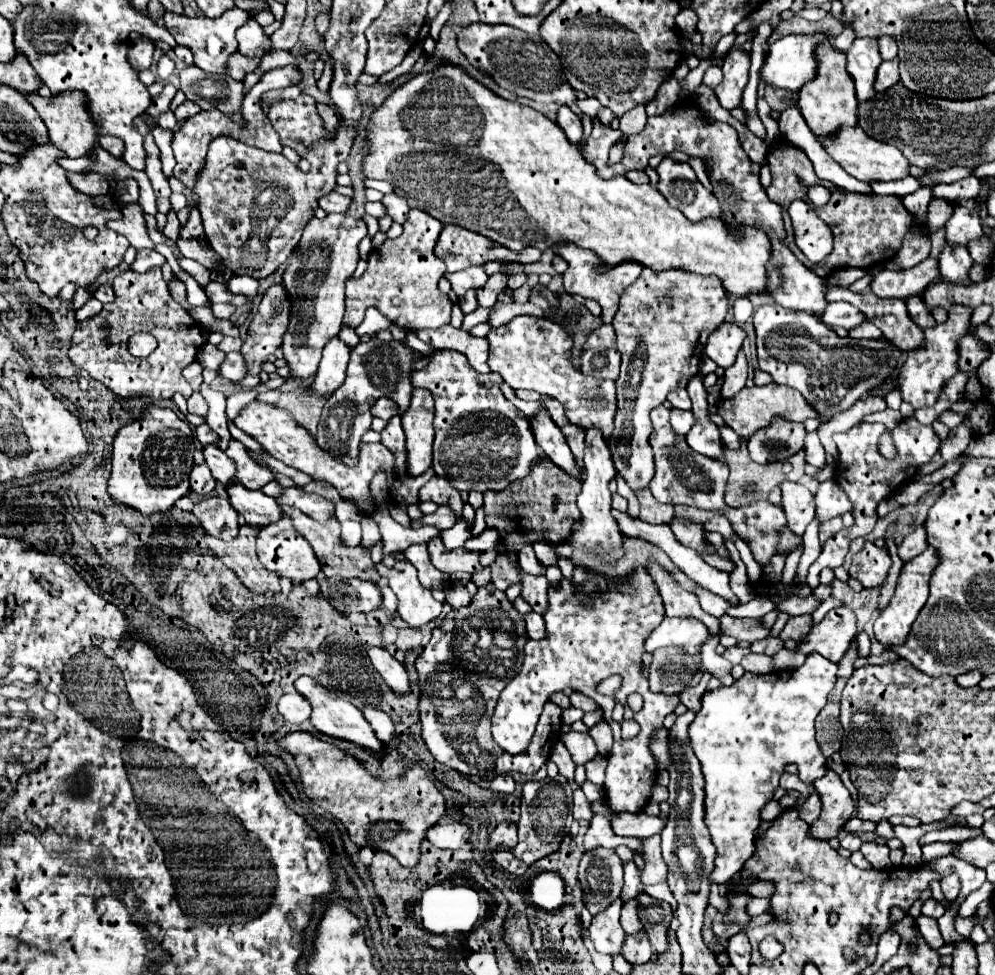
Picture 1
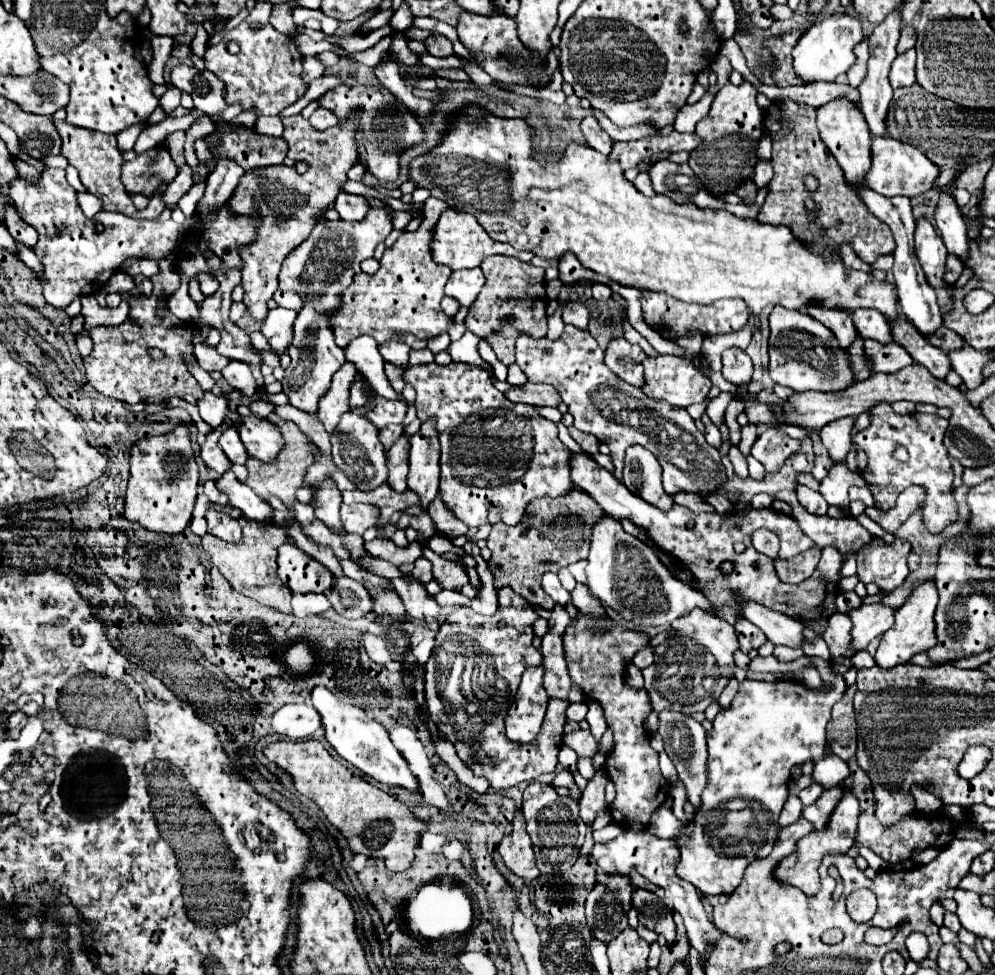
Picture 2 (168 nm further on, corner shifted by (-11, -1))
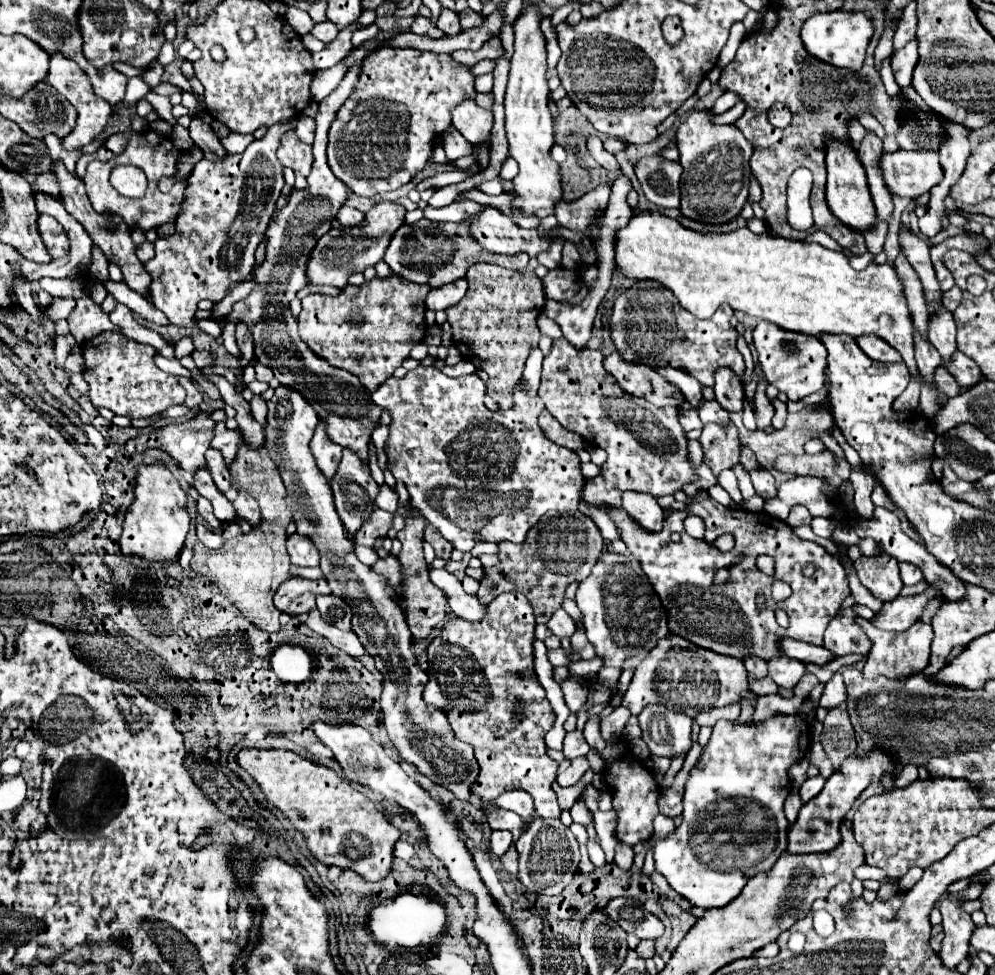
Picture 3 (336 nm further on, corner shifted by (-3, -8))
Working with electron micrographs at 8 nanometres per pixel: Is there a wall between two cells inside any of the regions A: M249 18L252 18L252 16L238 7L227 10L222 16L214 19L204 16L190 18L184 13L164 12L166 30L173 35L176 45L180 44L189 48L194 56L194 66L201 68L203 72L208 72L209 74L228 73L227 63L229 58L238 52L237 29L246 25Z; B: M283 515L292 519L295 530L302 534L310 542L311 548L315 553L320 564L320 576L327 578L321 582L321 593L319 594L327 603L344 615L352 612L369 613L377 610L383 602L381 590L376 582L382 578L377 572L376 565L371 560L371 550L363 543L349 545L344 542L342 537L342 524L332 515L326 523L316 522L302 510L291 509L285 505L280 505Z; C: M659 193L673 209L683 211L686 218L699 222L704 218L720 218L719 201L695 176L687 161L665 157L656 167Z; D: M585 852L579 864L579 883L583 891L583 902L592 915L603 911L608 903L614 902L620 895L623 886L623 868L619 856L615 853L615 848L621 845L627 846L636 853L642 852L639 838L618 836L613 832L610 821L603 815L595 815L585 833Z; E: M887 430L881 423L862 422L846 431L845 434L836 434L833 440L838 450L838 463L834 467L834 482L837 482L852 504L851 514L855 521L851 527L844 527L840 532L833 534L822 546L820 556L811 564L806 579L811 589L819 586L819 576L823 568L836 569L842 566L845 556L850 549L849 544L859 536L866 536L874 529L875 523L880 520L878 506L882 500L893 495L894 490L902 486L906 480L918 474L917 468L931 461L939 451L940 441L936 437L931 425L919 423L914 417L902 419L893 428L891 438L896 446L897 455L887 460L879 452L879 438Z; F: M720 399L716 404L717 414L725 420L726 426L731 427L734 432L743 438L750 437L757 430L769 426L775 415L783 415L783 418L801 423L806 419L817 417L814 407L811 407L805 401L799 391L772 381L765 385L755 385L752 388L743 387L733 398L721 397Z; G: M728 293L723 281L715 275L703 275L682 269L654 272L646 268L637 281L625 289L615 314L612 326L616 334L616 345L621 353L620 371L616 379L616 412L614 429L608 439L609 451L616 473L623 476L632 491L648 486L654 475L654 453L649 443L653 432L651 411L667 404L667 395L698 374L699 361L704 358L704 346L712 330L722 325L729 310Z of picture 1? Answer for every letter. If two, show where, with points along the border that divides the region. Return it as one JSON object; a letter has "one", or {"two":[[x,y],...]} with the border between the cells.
{"A":"one","B":{"two":[[327,578],[331,576],[355,576],[375,583]]},"C":"one","D":{"two":[[614,849],[597,846],[594,849],[585,851]]},"E":"one","F":"one","G":"one"}

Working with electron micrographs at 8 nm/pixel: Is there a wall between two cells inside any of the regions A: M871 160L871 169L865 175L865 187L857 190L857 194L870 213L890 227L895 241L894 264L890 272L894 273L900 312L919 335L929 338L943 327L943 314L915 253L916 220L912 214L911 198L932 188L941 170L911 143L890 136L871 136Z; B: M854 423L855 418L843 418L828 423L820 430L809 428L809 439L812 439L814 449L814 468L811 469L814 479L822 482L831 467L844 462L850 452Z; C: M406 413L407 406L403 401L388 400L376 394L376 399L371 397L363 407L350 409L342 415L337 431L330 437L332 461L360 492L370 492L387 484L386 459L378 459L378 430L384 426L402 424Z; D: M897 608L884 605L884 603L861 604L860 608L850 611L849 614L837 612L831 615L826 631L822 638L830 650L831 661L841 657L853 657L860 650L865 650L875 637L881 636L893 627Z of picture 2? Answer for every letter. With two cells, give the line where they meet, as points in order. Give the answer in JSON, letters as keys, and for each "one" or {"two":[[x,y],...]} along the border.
{"A":{"two":[[865,186],[868,186],[884,197],[905,195],[910,198]]},"B":{"two":[[819,430],[818,436],[823,446],[829,456],[837,463]]},"C":{"two":[[369,400],[371,403],[370,407],[364,415],[379,429]]},"D":{"two":[[849,613],[852,623],[850,647],[855,652]]}}

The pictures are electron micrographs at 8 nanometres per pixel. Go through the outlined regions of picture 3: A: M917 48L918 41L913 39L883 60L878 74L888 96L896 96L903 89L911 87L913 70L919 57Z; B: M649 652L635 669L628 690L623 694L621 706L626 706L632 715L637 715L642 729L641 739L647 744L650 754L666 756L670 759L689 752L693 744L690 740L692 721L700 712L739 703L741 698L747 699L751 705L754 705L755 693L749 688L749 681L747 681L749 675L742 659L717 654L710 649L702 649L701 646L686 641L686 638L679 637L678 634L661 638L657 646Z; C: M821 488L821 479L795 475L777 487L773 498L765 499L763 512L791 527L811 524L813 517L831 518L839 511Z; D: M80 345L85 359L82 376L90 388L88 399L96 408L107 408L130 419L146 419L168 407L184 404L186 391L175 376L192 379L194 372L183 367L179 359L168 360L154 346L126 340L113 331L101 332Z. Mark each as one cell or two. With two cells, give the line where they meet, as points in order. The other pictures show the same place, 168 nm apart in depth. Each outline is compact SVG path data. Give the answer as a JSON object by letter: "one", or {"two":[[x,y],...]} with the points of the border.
{"A":{"two":[[891,55],[889,65],[895,83],[902,90]]},"B":{"two":[[636,714],[650,702],[660,702],[670,709],[684,713],[692,719]]},"C":{"two":[[812,517],[803,505],[796,504],[785,517],[785,521]]},"D":{"two":[[156,352],[153,362],[162,370],[174,376]]}}

